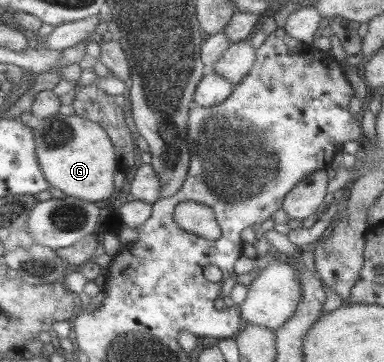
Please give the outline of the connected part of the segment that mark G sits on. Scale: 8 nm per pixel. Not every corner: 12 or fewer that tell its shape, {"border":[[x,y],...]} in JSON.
{"border":[[54,112],[30,124],[36,159],[66,196],[113,199],[119,169],[93,121]]}

